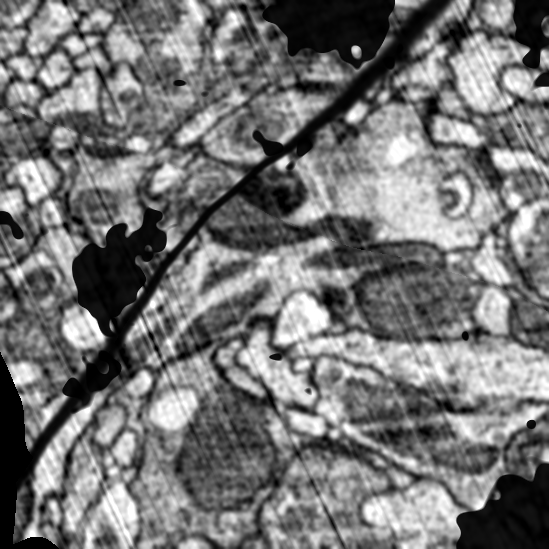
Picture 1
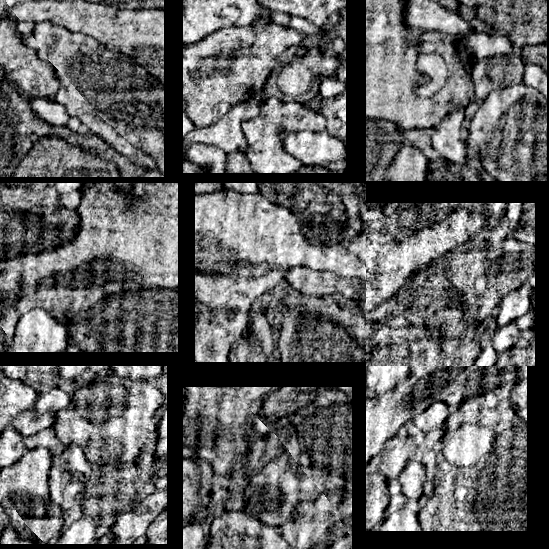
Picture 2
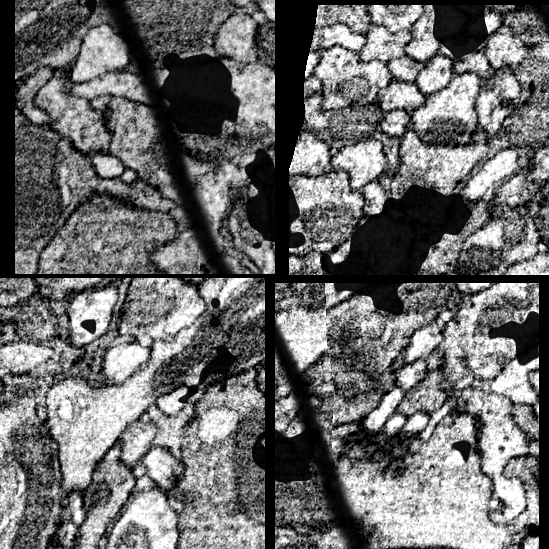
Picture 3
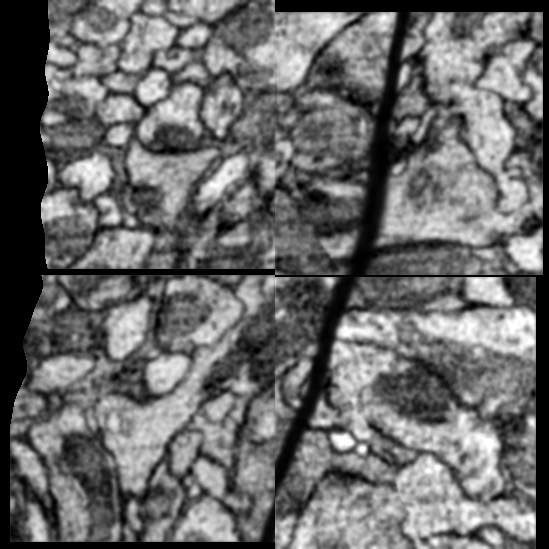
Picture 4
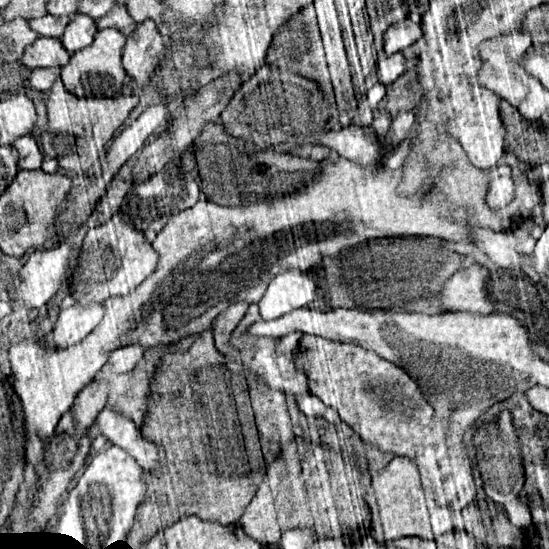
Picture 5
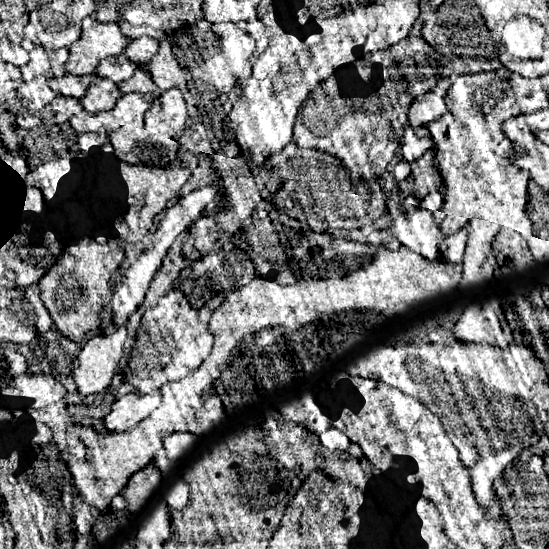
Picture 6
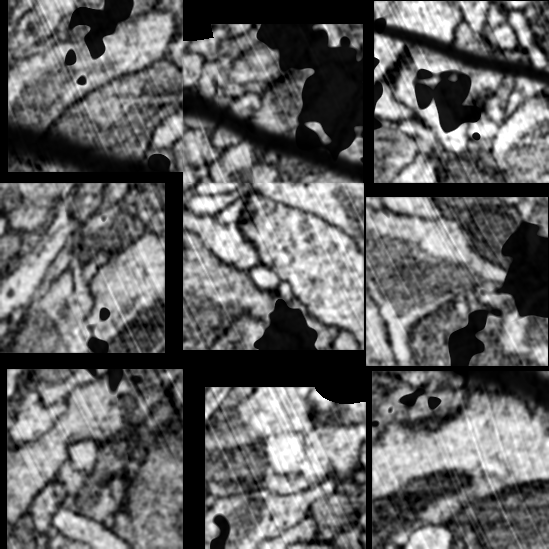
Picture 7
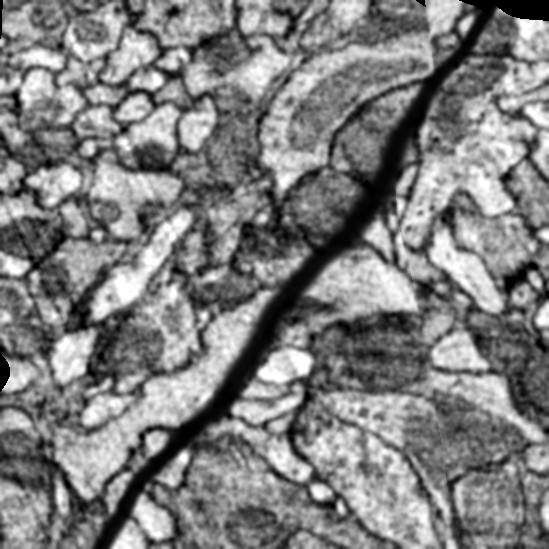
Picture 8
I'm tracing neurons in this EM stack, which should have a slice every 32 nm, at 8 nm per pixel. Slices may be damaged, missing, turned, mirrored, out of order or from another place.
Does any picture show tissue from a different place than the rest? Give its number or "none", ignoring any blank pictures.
none

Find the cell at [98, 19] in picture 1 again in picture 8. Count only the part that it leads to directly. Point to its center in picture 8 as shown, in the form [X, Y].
[172, 61]

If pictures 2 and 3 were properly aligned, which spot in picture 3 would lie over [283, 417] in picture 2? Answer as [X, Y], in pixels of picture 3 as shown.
[522, 204]

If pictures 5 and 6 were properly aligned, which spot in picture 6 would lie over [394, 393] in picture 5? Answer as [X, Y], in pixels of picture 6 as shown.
[417, 429]

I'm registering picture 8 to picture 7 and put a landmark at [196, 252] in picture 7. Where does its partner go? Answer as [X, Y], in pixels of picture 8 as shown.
[251, 459]

